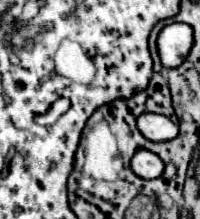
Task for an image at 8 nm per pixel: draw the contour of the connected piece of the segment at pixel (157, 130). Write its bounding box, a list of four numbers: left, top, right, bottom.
[138,113,178,141]

